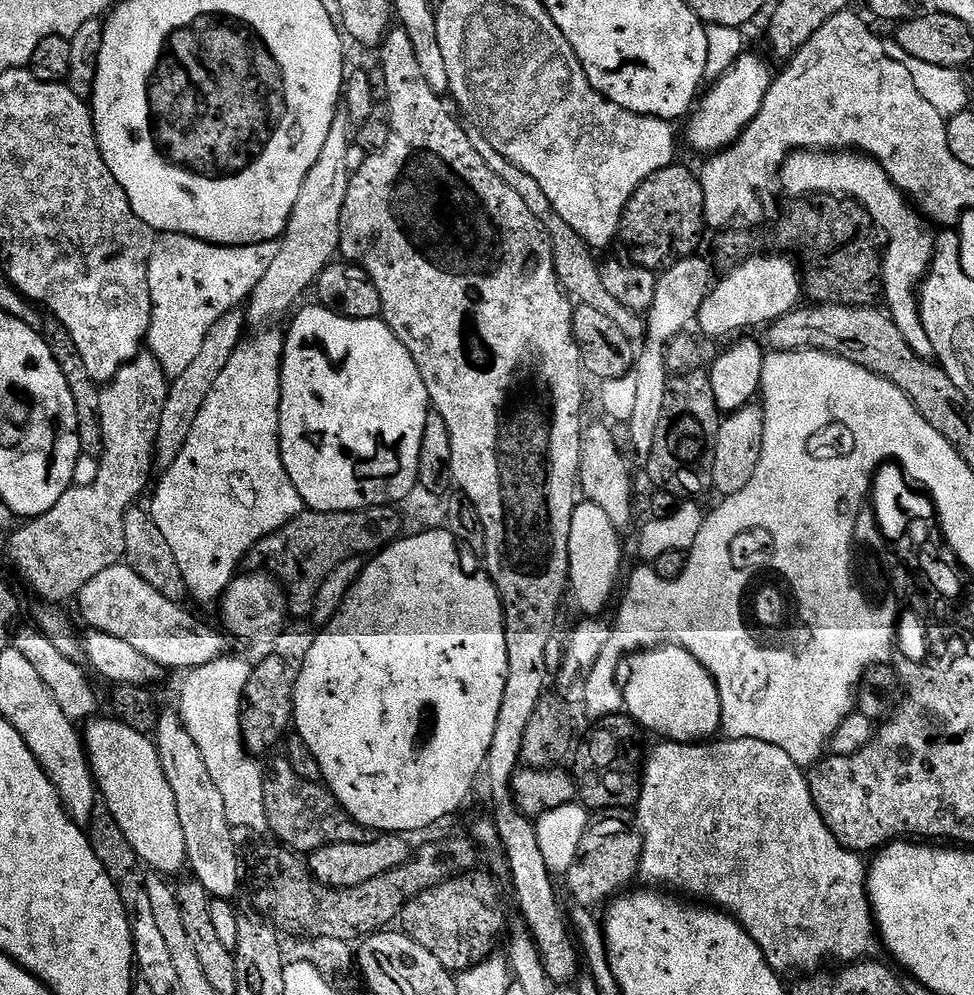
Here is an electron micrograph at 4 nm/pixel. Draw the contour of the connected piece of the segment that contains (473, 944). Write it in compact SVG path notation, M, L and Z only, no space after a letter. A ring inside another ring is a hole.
M480 871L465 872L418 894L406 901L398 917L404 935L418 942L418 946L430 950L430 954L434 954L434 958L438 958L438 962L442 962L442 966L453 974L473 968L493 955L492 943L504 928L504 904L500 901L500 888Z

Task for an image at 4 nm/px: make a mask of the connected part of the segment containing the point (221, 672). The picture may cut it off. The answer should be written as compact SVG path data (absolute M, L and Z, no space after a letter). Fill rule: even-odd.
M225 654L206 666L198 666L187 673L184 685L180 688L180 705L178 711L180 721L183 722L190 738L198 746L202 754L202 762L206 762L206 770L210 770L210 778L214 786L218 786L222 794L222 802L226 805L226 818L233 826L245 828L248 832L268 832L268 819L266 818L266 806L262 798L264 789L265 769L257 757L249 756L244 749L240 734L240 710L244 707L244 687L252 673L252 664L244 661L240 656Z

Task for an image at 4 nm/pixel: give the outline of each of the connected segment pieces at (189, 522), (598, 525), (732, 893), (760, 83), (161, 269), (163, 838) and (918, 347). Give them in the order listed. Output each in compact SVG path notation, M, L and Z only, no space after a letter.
M268 330L257 331L260 333L253 340L245 339L236 349L232 360L226 362L226 370L222 370L222 374L218 374L218 382L214 382L202 410L198 410L198 418L194 422L182 450L176 455L172 465L163 469L161 476L164 477L157 482L156 493L153 494L152 505L150 505L154 522L166 538L166 542L174 554L174 562L178 562L178 570L182 570L185 589L190 593L190 596L193 596L196 600L201 600L204 604L210 603L211 600L212 603L219 601L227 590L230 581L236 579L238 575L236 567L239 566L240 560L242 564L242 561L256 547L256 543L262 537L268 536L282 526L286 526L286 522L290 522L295 516L305 511L304 499L298 494L298 490L294 490L294 486L286 474L286 468L282 466L282 458L280 457L280 357L284 353L282 336L281 333L264 331Z
M587 502L577 503L570 522L570 546L568 547L568 582L570 596L588 618L596 618L612 600L616 588L616 575L620 572L621 533L610 522L602 506Z
M720 738L715 742L699 744L660 742L657 745L649 756L647 753L640 778L640 796L634 805L634 813L636 812L634 820L642 838L639 879L641 881L644 879L648 883L645 885L659 886L664 890L695 898L705 905L715 906L719 911L728 913L747 930L750 938L754 938L758 950L762 950L764 961L778 974L785 974L784 972L812 974L819 969L816 967L819 966L820 960L837 960L837 965L840 966L863 961L871 953L868 951L871 950L872 940L874 944L874 937L877 935L872 903L868 900L866 864L865 861L864 864L860 861L863 859L857 853L842 847L838 838L834 838L834 834L830 834L822 814L814 806L805 769L800 768L794 762L794 758L790 758L790 754L786 754L786 750L778 750L778 746L770 746L770 742L758 742L754 738L742 738L741 740Z
M748 55L739 56L730 66L730 70L723 72L720 79L709 87L712 89L699 97L687 121L688 144L694 151L715 154L728 148L758 114L774 76L773 73L768 73L768 64L762 57Z
M178 232L157 235L151 245L152 252L148 256L148 285L152 299L152 321L148 327L146 344L166 376L171 378L182 374L186 366L194 362L194 354L198 354L210 326L214 326L214 322L218 322L222 314L239 309L251 297L253 285L250 280L248 284L250 248L246 244L209 244L207 240L195 240L193 236L181 236Z
M94 718L86 725L82 734L85 752L92 768L93 780L97 784L97 791L101 796L103 805L114 815L118 826L122 826L122 834L126 834L126 842L134 846L140 855L141 861L153 873L168 874L164 872L185 871L188 858L184 834L178 817L178 808L174 801L174 792L165 778L162 770L160 756L157 753L153 739L143 732L131 730L124 723L115 718Z
M805 150L803 152L793 152L792 155L784 159L783 164L781 164L780 166L778 184L779 187L784 187L785 190L788 192L824 192L820 194L831 194L833 197L836 198L854 198L855 203L860 204L861 207L865 208L866 211L868 211L868 219L872 221L875 231L879 233L879 235L880 232L882 235L884 235L884 244L886 247L888 247L888 253L883 253L882 256L882 284L884 280L884 300L886 303L888 303L888 305L886 305L886 311L898 326L898 330L902 332L902 338L906 338L906 342L910 344L910 350L914 350L914 354L921 356L922 359L931 361L934 357L934 346L930 346L930 338L926 335L926 326L922 326L922 322L920 321L920 305L918 303L917 296L918 289L924 277L928 275L928 267L930 267L932 264L934 236L931 231L928 233L927 230L924 229L925 221L922 219L921 213L917 211L917 209L913 207L911 203L909 203L904 193L899 192L896 189L892 180L889 179L888 175L885 174L885 171L882 170L880 164L877 163L876 160L872 159L872 157L863 154L857 154L855 151L852 150L833 150L830 152L822 152L819 150Z

